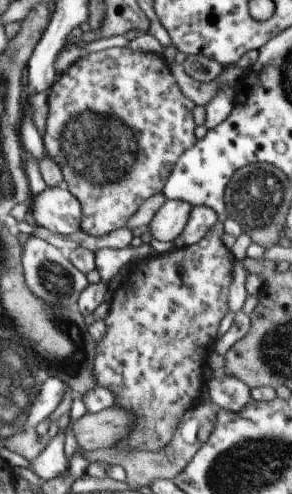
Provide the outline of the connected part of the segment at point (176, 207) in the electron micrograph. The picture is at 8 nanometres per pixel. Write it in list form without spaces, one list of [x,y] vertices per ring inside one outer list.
[[[166,199],[147,224],[150,236],[160,242],[173,242],[186,224],[191,208],[184,201]]]

